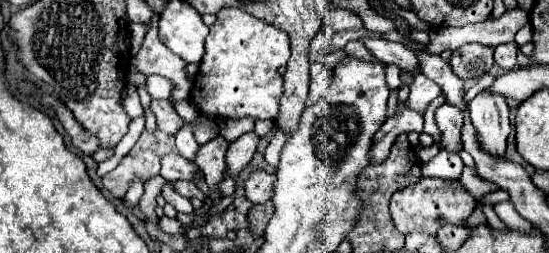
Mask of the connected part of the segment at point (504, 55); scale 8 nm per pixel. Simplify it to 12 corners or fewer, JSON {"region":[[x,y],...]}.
{"region":[[517,43],[495,49],[495,63],[511,71],[517,65]]}

